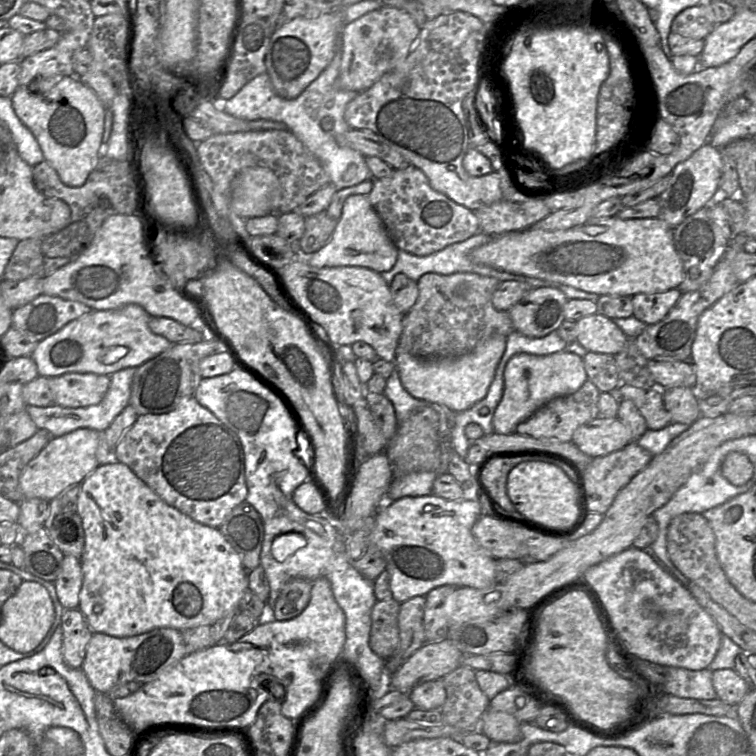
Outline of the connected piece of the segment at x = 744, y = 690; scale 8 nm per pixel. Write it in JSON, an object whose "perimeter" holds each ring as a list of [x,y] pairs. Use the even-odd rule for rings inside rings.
{"perimeter":[[[735,669],[712,671],[712,684],[718,699],[734,708],[749,691],[747,683]]]}

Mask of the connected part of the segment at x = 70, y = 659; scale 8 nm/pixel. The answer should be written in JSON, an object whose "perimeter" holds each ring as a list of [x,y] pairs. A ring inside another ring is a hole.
{"perimeter":[[[79,608],[65,609],[62,615],[62,654],[65,663],[72,668],[81,668],[87,645],[93,631]]]}

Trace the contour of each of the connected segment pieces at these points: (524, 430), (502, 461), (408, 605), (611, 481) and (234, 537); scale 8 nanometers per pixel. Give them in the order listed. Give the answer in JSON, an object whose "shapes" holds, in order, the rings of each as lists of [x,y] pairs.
{"shapes":[[[[587,379],[573,394],[556,397],[544,404],[528,419],[520,422],[516,426],[515,433],[535,438],[556,438],[562,442],[572,441],[573,433],[580,425],[600,417],[598,411],[599,395],[600,391]]],[[[523,456],[495,458],[482,471],[481,479],[484,485],[489,490],[493,499],[505,512],[516,512],[516,508],[507,494],[506,484],[508,474],[517,464],[529,460],[531,459]]],[[[415,596],[401,604],[393,598],[377,601],[372,608],[370,647],[386,660],[389,674],[395,673],[408,658],[427,643],[423,626],[425,605],[424,596]]],[[[629,442],[625,447],[605,456],[593,457],[584,471],[586,501],[589,511],[604,514],[612,504],[615,496],[638,472],[647,466],[653,455],[638,445]]],[[[244,501],[236,506],[225,517],[219,530],[239,553],[247,571],[261,564],[264,527],[260,514],[251,504]]]]}

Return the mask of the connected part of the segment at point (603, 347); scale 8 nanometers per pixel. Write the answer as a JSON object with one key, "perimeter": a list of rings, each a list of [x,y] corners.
{"perimeter":[[[599,313],[576,321],[576,341],[588,352],[616,355],[623,350],[627,340],[613,319]]]}

